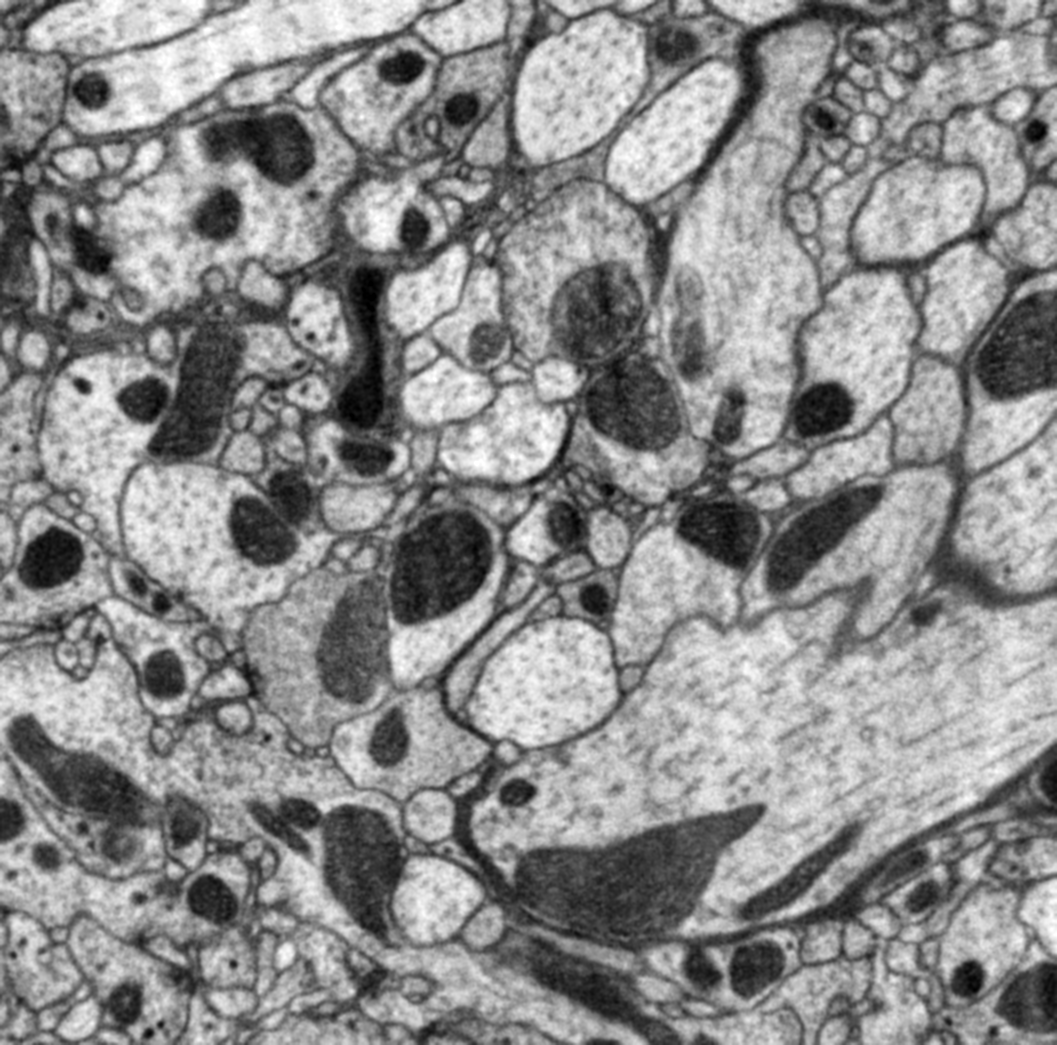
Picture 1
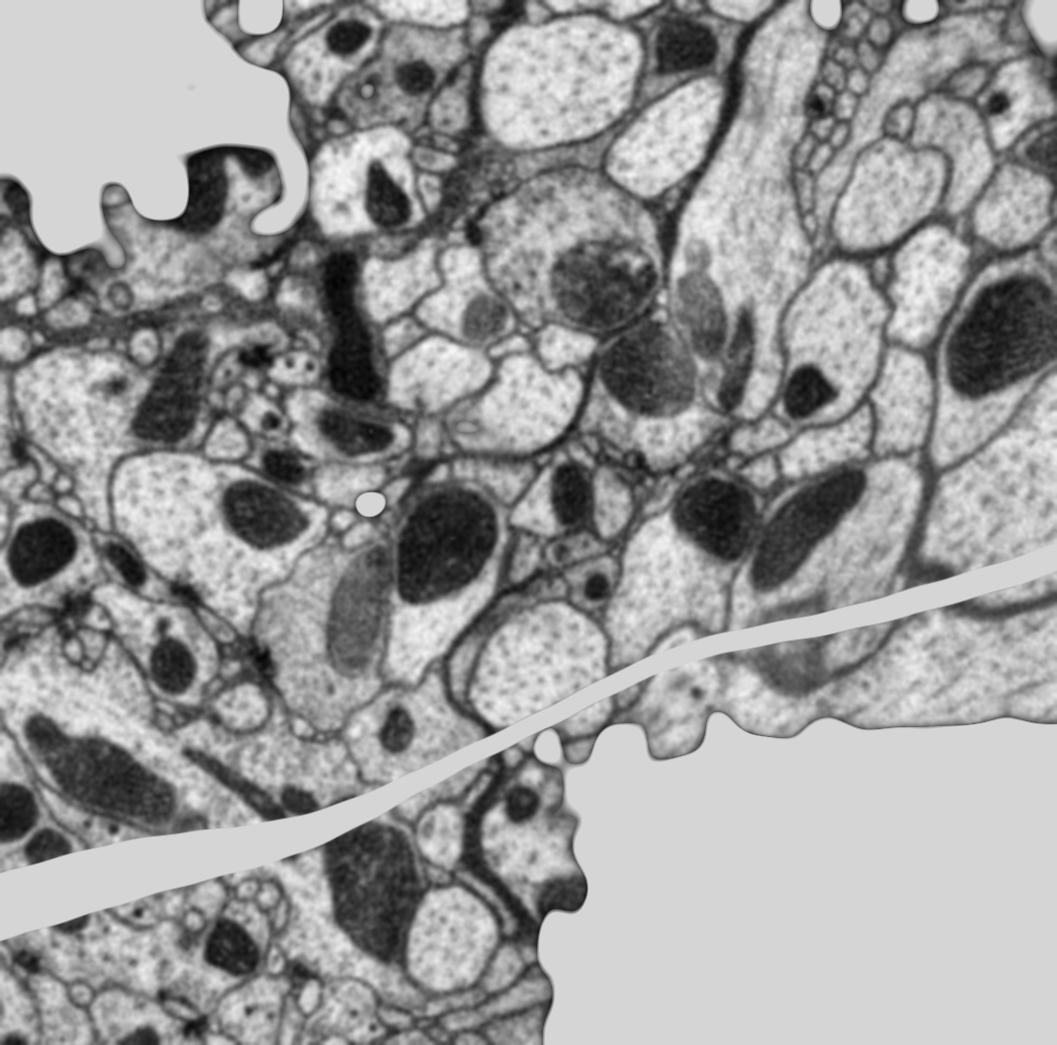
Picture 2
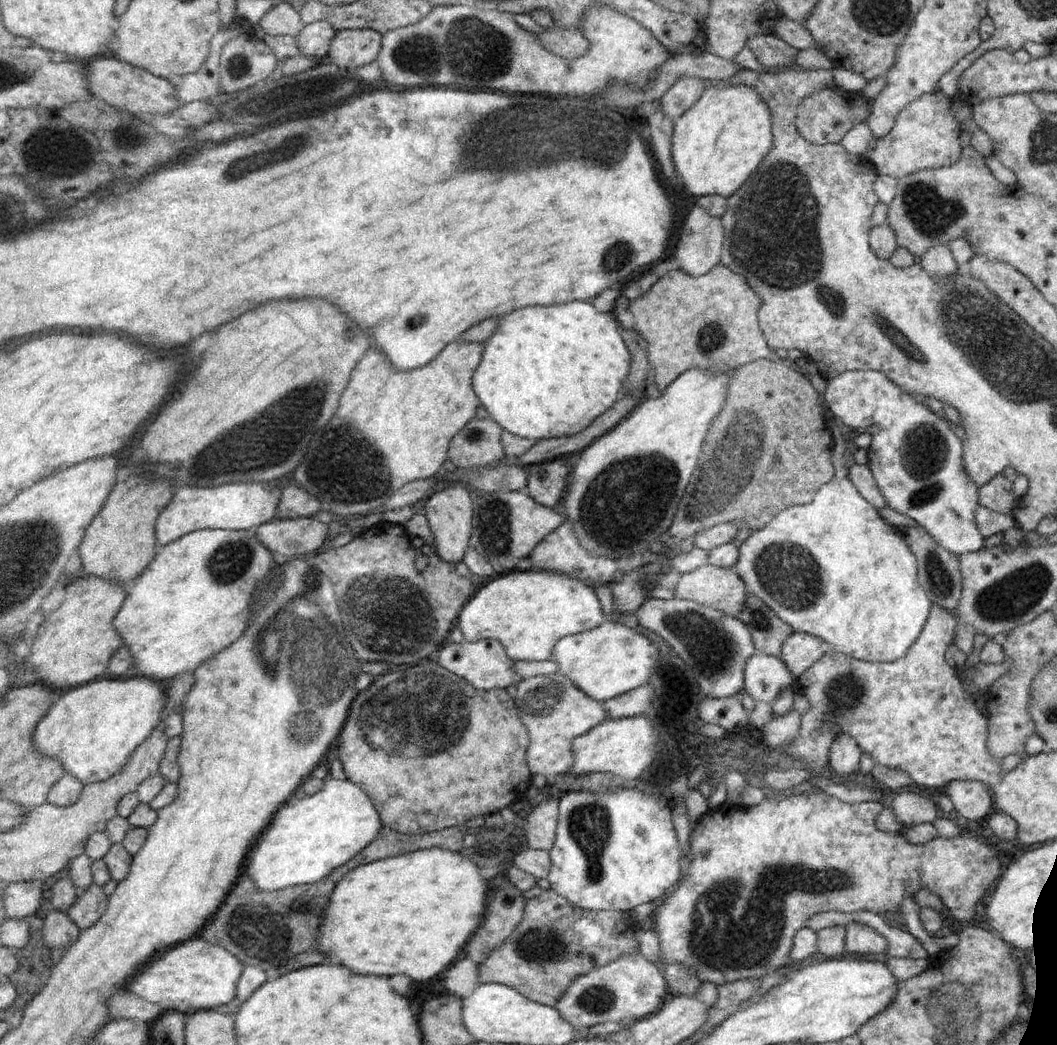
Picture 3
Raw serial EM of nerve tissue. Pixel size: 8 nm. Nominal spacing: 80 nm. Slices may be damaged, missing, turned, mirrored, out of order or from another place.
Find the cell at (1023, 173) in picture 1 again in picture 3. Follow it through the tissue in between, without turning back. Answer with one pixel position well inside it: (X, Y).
(22, 774)

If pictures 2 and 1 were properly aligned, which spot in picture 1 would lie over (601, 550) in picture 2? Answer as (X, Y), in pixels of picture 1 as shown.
(596, 569)

